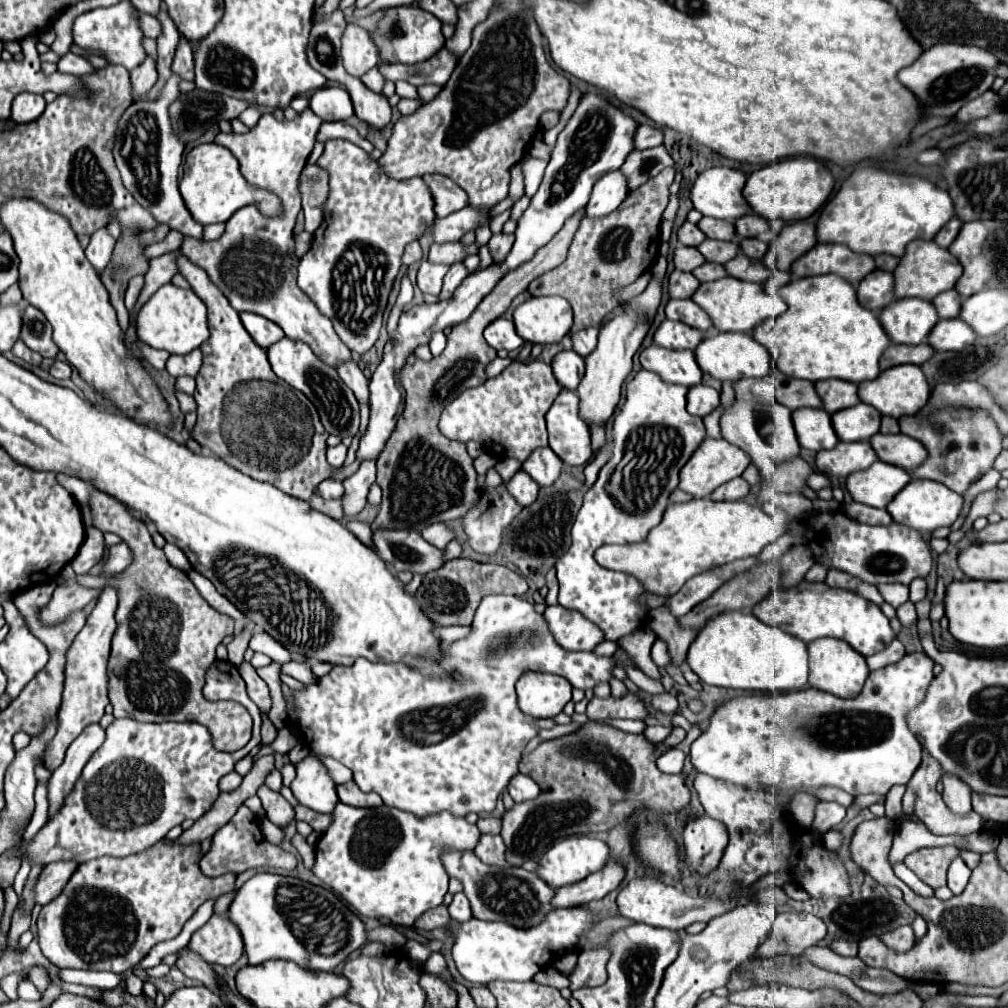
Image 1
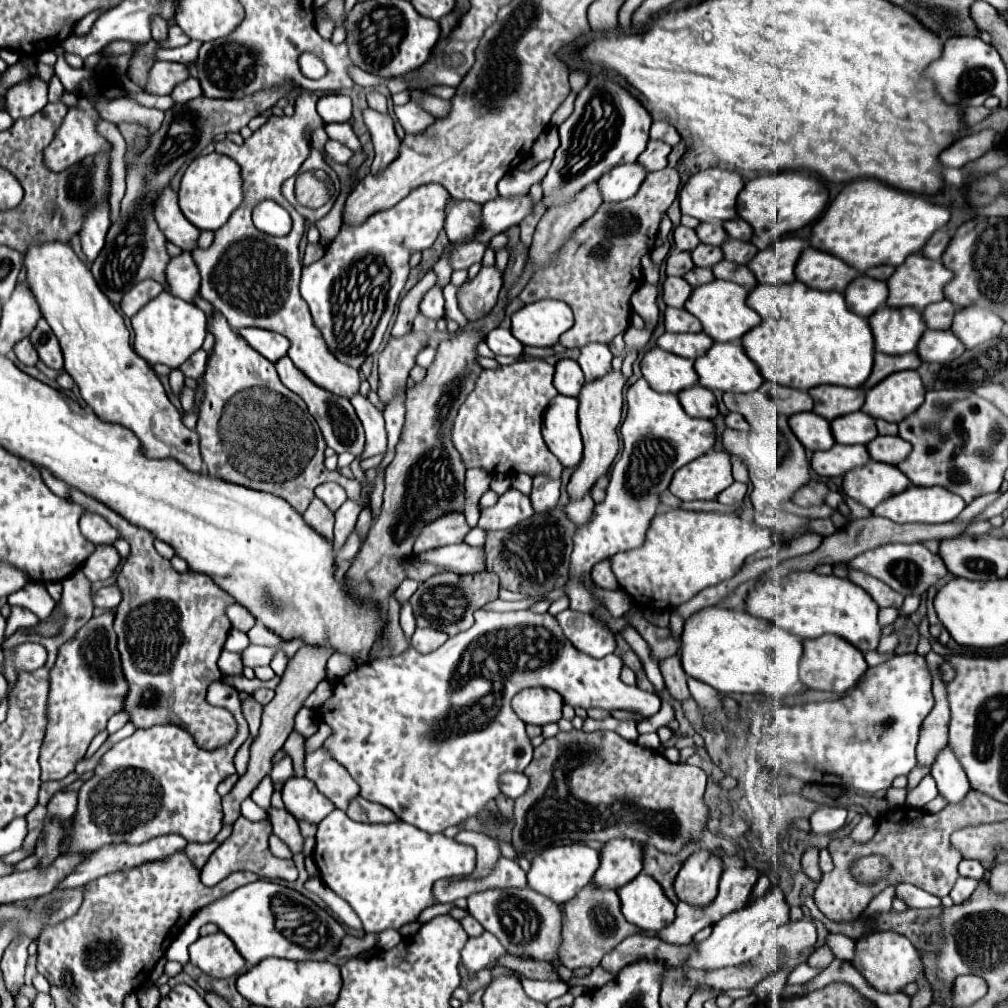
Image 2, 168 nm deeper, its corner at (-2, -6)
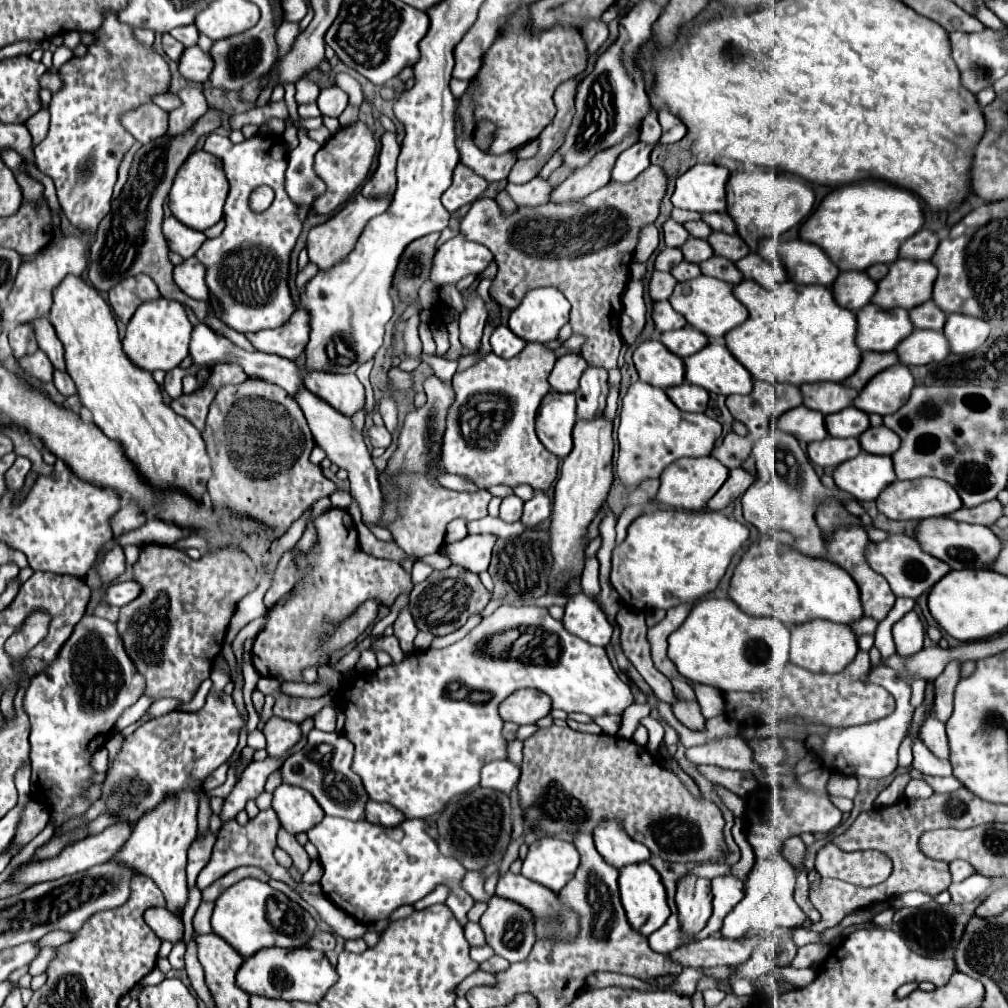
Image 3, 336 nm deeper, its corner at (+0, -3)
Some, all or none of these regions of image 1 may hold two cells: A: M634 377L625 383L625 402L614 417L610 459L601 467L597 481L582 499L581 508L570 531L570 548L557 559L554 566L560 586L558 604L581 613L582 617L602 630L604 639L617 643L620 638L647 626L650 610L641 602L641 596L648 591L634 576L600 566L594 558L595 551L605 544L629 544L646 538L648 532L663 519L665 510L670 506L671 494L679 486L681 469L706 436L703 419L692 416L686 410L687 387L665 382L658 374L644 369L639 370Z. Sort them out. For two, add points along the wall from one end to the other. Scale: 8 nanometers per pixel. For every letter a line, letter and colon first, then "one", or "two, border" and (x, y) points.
A: one

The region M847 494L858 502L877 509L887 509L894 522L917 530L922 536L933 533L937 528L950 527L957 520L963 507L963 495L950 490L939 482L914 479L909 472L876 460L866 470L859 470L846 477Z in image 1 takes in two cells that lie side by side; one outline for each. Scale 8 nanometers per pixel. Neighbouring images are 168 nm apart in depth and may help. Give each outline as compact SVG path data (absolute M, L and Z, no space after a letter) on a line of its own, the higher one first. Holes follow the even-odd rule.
M876 460L866 470L846 477L847 494L858 502L877 509L886 509L893 497L913 479L909 472Z
M913 478L893 497L893 501L889 502L886 509L894 522L917 530L924 536L933 533L937 528L952 526L961 513L963 502L963 495L957 494L937 481Z

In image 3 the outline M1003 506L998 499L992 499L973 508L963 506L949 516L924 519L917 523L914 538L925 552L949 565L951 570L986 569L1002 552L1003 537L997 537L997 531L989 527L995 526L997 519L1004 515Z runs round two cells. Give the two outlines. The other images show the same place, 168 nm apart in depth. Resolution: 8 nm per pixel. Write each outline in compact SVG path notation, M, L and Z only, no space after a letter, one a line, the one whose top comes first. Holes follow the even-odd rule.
M992 499L973 508L963 506L958 511L950 513L948 518L956 522L986 525L987 527L995 526L997 519L1004 515L1003 506L998 499Z
M948 516L941 518L924 519L917 523L914 538L919 542L922 549L949 565L951 570L962 569L986 569L993 561L1000 557L1002 552L1003 537L995 535L997 531L986 525L956 522Z

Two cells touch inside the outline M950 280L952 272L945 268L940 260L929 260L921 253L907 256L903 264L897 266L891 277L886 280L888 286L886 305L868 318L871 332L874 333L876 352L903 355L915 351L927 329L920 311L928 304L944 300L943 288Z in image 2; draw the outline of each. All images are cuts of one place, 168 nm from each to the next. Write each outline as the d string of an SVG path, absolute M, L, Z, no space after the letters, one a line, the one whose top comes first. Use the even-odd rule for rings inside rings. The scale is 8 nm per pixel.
M921 253L910 254L886 280L888 286L886 305L892 308L910 307L921 311L928 304L944 300L943 288L950 280L952 280L952 272L945 268L940 260L929 260Z
M883 306L869 316L868 324L874 333L876 352L903 355L918 347L927 326L915 308Z

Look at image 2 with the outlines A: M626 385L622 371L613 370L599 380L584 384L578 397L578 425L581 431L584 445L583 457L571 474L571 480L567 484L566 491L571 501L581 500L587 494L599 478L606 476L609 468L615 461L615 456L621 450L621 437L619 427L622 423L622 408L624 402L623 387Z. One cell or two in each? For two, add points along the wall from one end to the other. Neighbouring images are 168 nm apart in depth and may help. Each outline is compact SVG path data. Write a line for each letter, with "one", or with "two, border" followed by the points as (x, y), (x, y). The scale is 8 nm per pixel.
A: one

